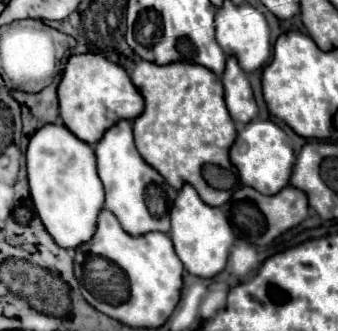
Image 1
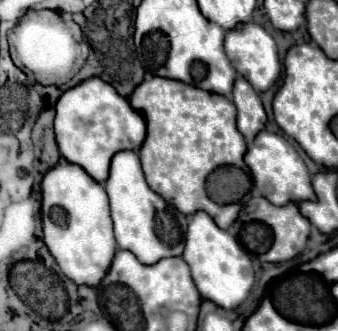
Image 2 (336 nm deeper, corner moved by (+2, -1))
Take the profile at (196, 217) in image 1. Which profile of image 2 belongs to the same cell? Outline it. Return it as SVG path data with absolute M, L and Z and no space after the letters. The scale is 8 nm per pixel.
M196 212L190 218L182 258L192 270L192 278L200 296L204 300L212 300L224 310L236 310L248 298L254 286L254 268L248 252L234 236L230 236L226 230L220 230L206 212Z

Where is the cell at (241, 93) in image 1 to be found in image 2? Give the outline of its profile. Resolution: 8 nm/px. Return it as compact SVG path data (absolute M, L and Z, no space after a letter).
M238 76L234 82L232 102L238 108L238 130L250 144L256 138L256 132L266 128L266 112L258 94L242 76Z

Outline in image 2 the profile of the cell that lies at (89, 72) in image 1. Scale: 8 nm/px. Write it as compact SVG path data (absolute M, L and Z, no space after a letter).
M88 78L66 90L58 100L54 132L60 154L70 164L82 166L96 182L102 184L108 178L110 160L116 152L136 152L140 148L146 136L146 122L110 84L100 78Z

